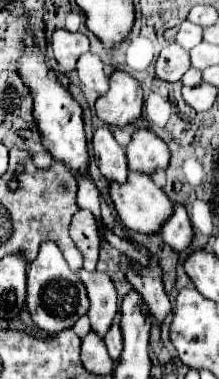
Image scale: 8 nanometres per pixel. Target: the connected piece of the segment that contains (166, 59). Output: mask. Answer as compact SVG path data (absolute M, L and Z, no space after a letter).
M180 44L166 46L156 62L156 74L166 82L178 82L188 68L190 68L190 52Z

